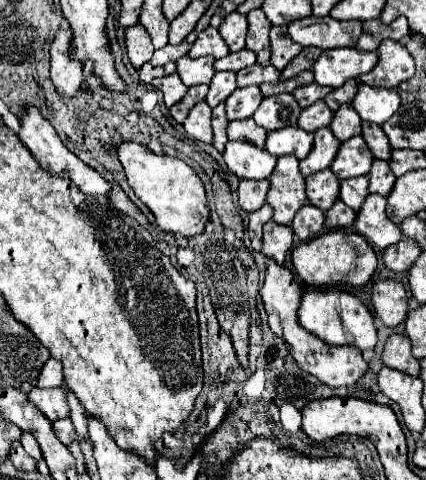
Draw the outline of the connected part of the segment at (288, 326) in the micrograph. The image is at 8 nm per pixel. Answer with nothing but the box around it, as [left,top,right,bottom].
[262,261,368,387]

